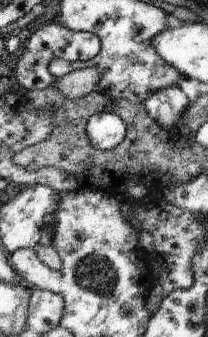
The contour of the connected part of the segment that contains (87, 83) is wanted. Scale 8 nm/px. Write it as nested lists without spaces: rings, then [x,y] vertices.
[[[97,68],[73,70],[67,76],[53,80],[53,86],[59,92],[59,96],[63,96],[67,100],[85,98],[87,94],[91,94],[95,90],[97,84],[99,84],[99,70]]]

